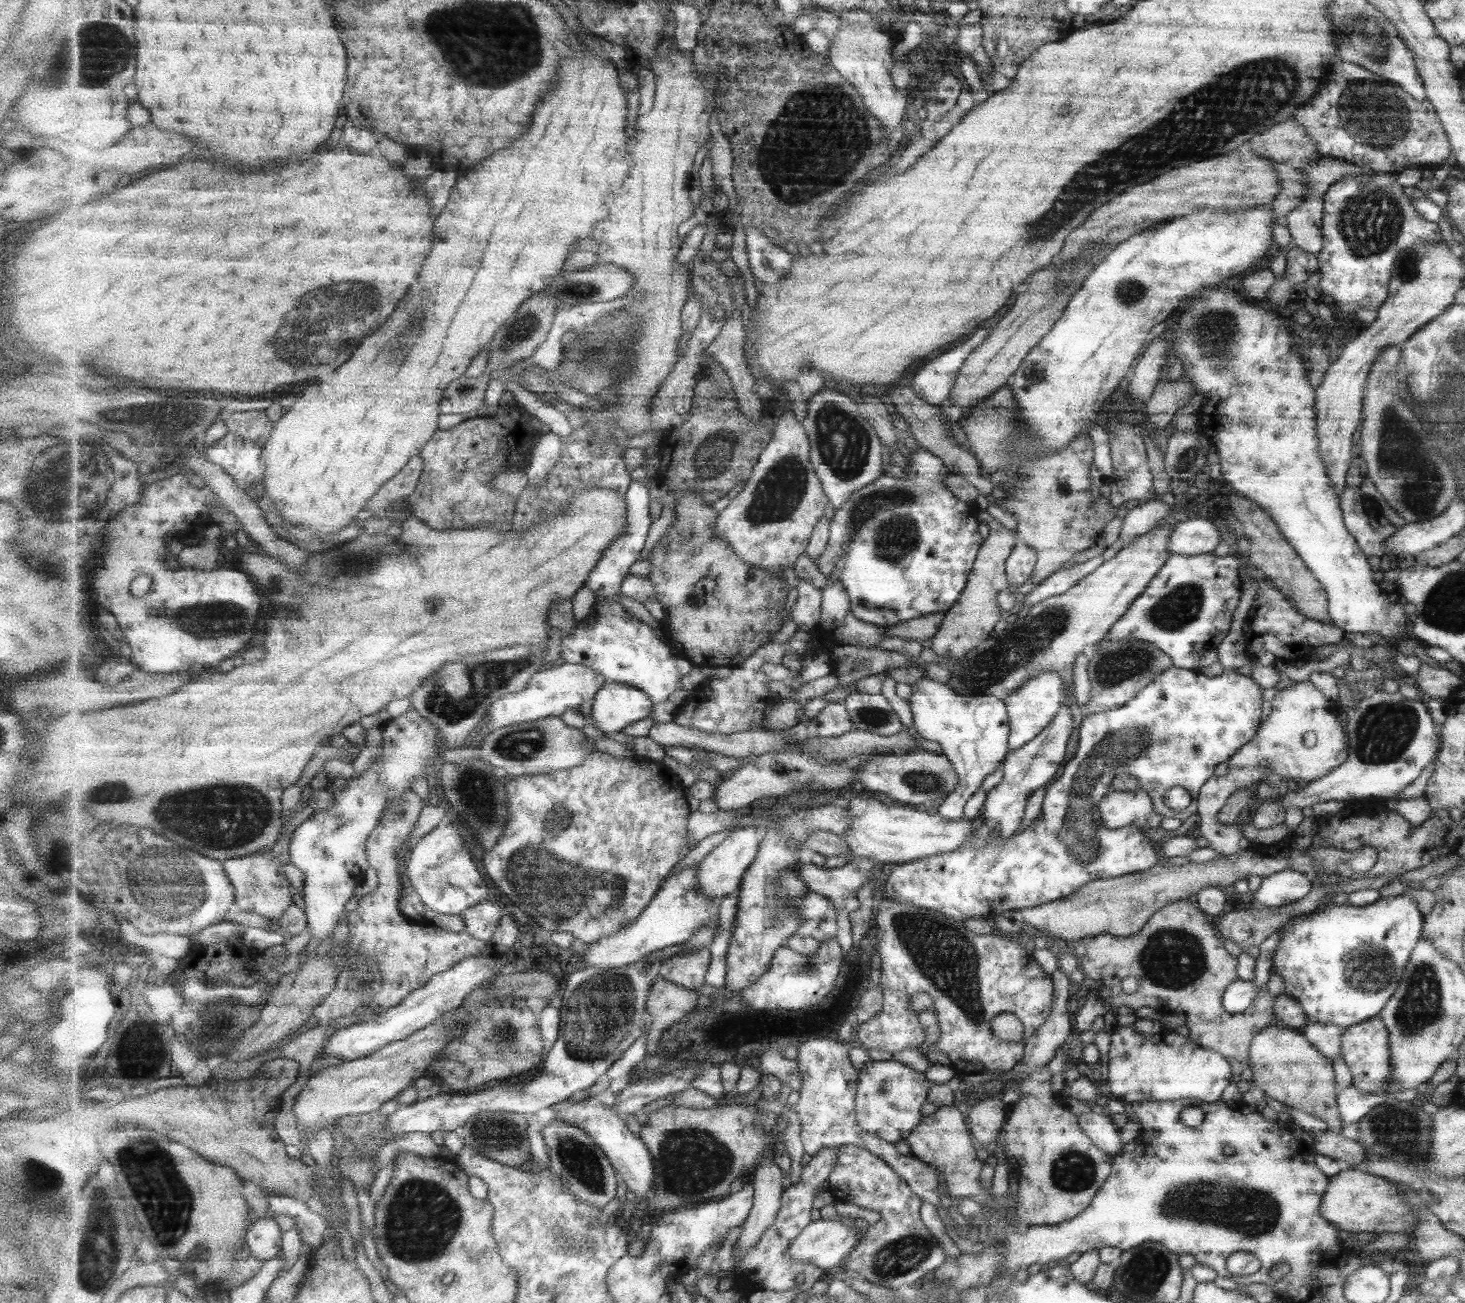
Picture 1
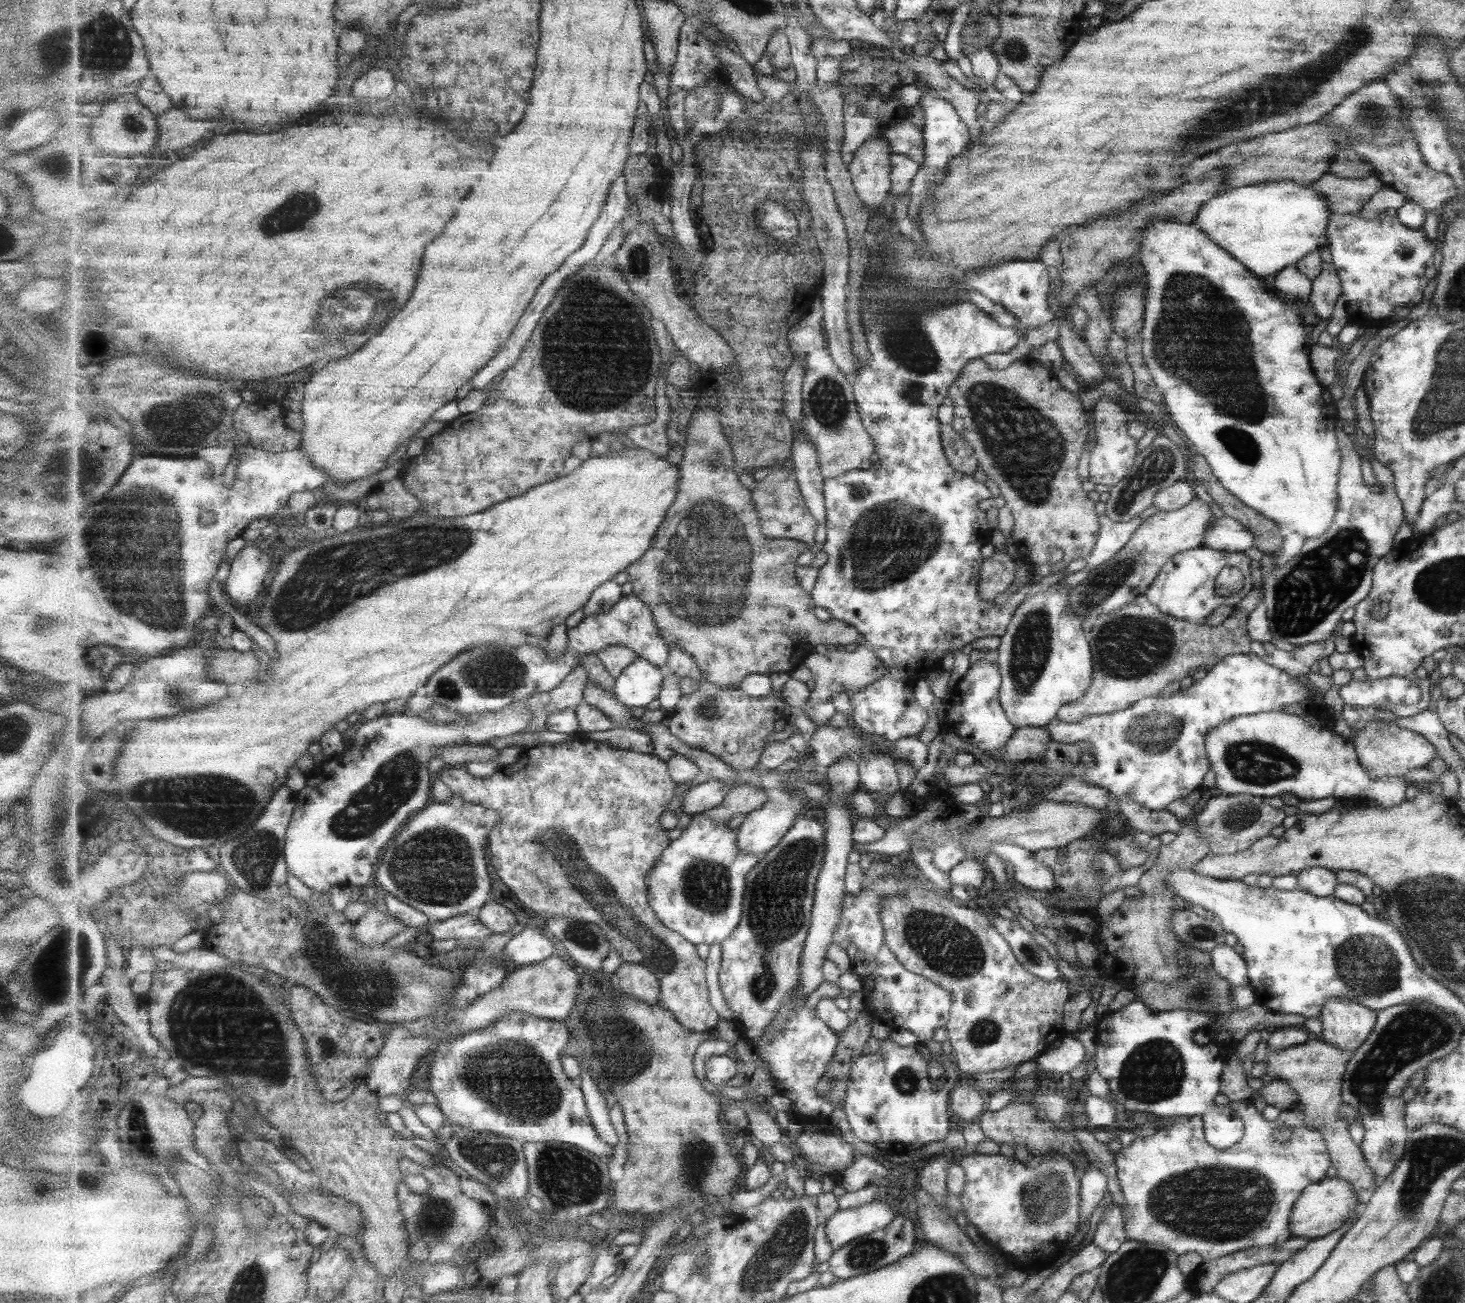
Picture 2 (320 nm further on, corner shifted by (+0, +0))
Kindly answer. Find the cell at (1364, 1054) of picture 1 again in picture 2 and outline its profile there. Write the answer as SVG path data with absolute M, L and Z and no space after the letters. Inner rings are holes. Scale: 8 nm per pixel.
M1329 997L1322 1004L1318 1019L1322 1040L1351 1053L1371 1032L1376 1012L1339 997Z

